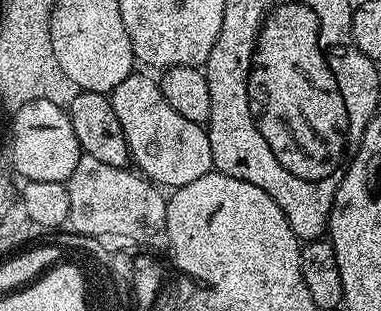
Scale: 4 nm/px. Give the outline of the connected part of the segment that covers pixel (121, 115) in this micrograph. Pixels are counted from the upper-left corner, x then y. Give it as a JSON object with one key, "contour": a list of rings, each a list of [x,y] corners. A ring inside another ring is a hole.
{"contour":[[[148,72],[145,73],[130,73],[111,94],[113,110],[125,136],[132,164],[161,187],[195,183],[195,179],[203,179],[203,175],[214,172],[206,126],[187,119],[187,115],[179,115],[179,111],[163,99],[160,84],[154,78],[152,81]]]}

